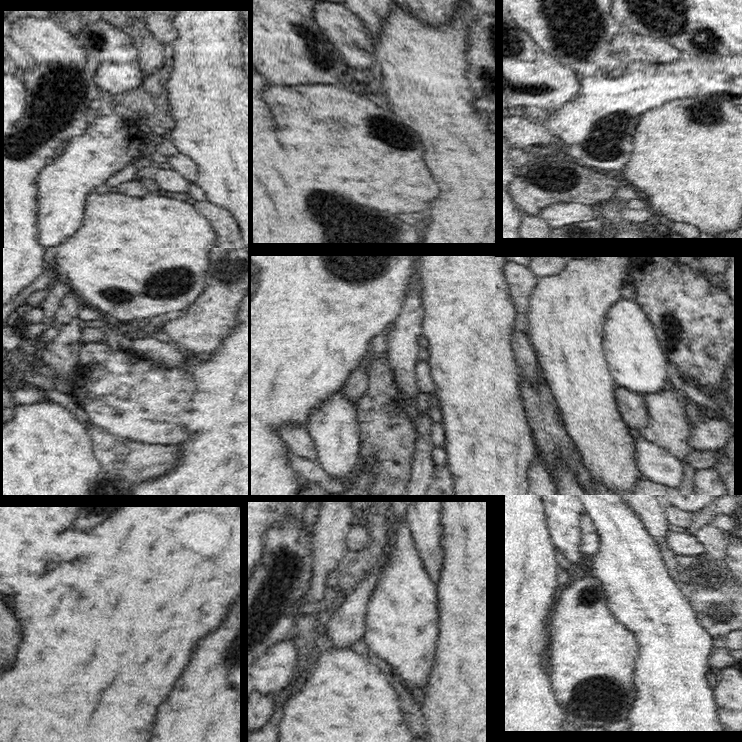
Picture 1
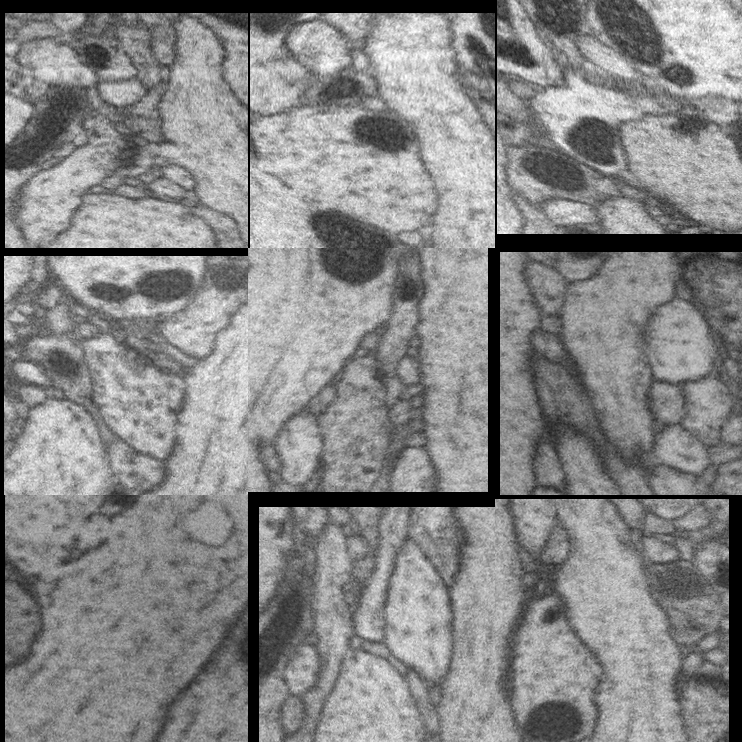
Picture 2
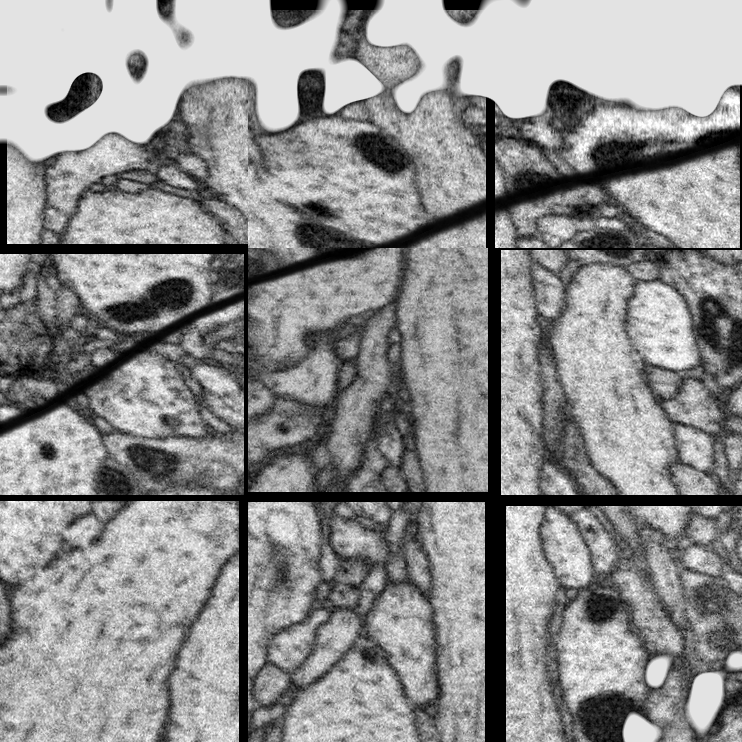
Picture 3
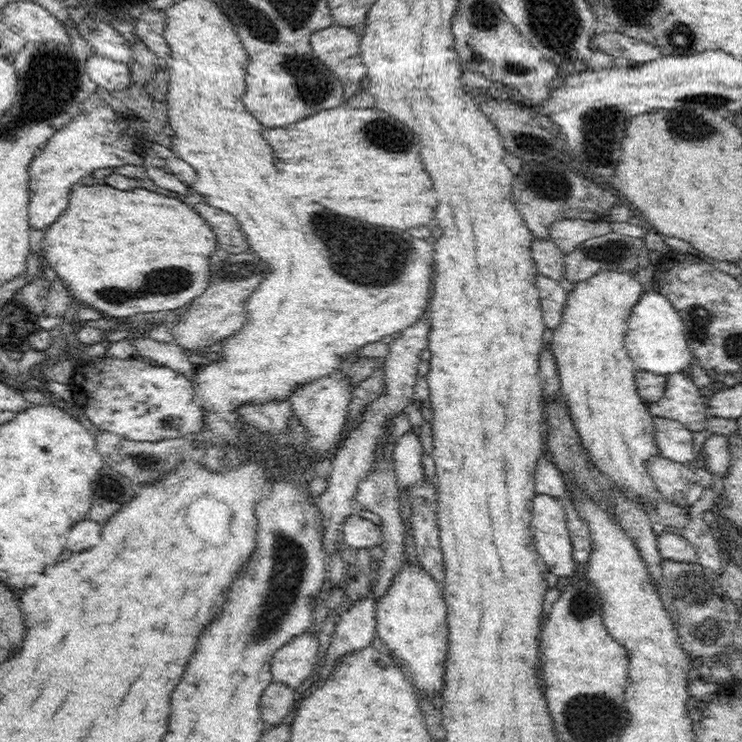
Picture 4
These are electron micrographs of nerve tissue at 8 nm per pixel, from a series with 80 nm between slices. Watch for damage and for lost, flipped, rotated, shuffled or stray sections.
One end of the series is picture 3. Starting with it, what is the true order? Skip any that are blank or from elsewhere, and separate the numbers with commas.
3, 4, 1, 2

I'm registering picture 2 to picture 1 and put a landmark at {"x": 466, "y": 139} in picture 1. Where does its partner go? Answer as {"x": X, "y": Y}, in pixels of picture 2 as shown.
{"x": 463, "y": 127}

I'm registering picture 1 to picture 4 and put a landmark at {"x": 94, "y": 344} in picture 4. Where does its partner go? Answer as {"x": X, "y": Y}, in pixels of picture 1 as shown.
{"x": 102, "y": 347}

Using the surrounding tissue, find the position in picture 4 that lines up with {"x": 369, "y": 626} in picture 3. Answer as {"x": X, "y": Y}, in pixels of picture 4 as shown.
{"x": 379, "y": 631}

